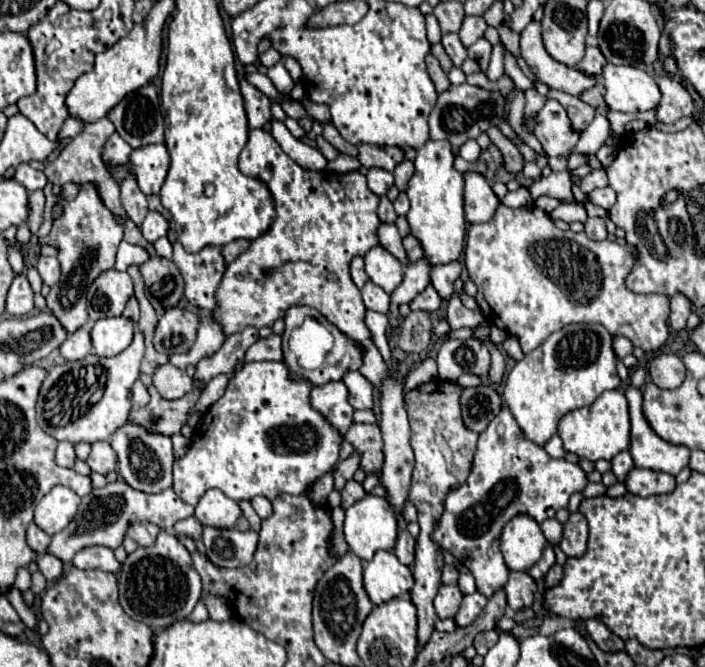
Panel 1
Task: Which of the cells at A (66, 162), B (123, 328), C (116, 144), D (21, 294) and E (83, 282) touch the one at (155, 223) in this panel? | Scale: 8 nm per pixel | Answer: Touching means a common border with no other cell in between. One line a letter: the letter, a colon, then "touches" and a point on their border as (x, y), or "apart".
A: touches (144, 238)
B: apart
C: apart
D: apart
E: apart

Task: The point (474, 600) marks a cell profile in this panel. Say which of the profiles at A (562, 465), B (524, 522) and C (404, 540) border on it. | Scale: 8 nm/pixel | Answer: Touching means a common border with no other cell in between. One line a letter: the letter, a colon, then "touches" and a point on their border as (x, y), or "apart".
A: touches (482, 594)
B: apart
C: apart

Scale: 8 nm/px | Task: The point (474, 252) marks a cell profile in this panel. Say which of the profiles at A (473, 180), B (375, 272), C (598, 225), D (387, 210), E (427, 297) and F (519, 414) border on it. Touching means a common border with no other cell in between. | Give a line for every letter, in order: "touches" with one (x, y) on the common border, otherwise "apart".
A: touches (488, 220)
B: apart
C: touches (591, 238)
D: apart
E: apart
F: touches (570, 324)

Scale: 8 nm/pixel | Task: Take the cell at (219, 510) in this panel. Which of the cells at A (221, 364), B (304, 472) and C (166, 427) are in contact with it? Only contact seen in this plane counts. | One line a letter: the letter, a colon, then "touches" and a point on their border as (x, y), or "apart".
A: apart
B: touches (221, 492)
C: apart

